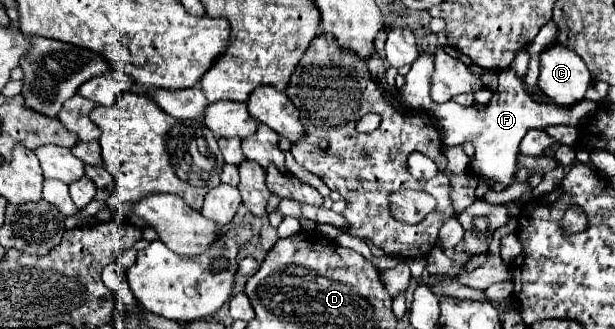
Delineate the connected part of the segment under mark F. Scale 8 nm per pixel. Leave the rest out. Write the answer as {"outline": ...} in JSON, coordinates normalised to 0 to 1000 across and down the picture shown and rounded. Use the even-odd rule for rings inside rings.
{"outline":[[[813,216],[810,231],[810,271],[800,289],[797,313],[790,325],[751,325],[738,307],[728,313],[702,313],[696,343],[709,368],[709,386],[722,398],[722,435],[767,435],[771,441],[771,483],[764,495],[767,526],[777,544],[797,544],[803,556],[833,562],[839,544],[839,508],[842,508],[842,441],[855,398],[862,392],[888,392],[891,380],[927,380],[943,386],[956,356],[966,350],[972,331],[972,313],[966,307],[943,307],[930,325],[907,325],[901,313],[872,313],[855,283],[852,258],[846,258],[846,234],[833,216]]]}

